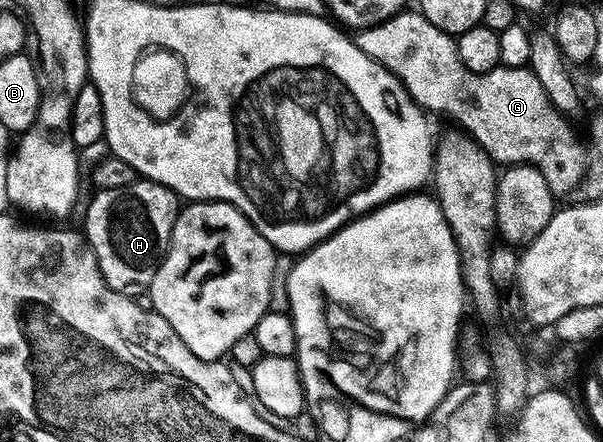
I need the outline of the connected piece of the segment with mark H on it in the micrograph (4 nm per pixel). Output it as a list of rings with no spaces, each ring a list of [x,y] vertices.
[[[136,180],[127,187],[98,189],[85,210],[83,233],[99,260],[101,275],[120,294],[137,296],[153,283],[179,213],[179,195],[163,184]]]

